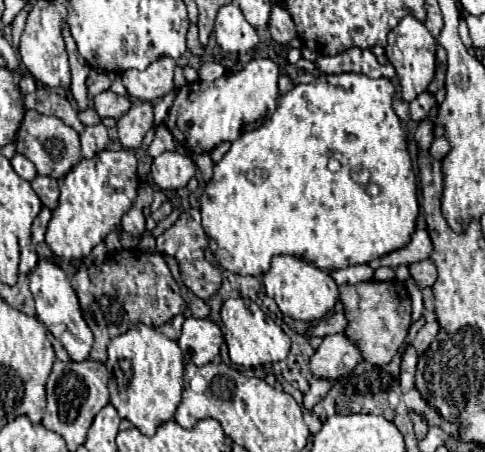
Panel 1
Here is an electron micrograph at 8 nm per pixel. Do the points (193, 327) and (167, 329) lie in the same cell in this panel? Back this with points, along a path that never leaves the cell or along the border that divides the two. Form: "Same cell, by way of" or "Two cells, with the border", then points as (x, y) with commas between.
Two cells, with the border (177, 341), (178, 338), (180, 338), (182, 326), (183, 323), (186, 321), (187, 314)

